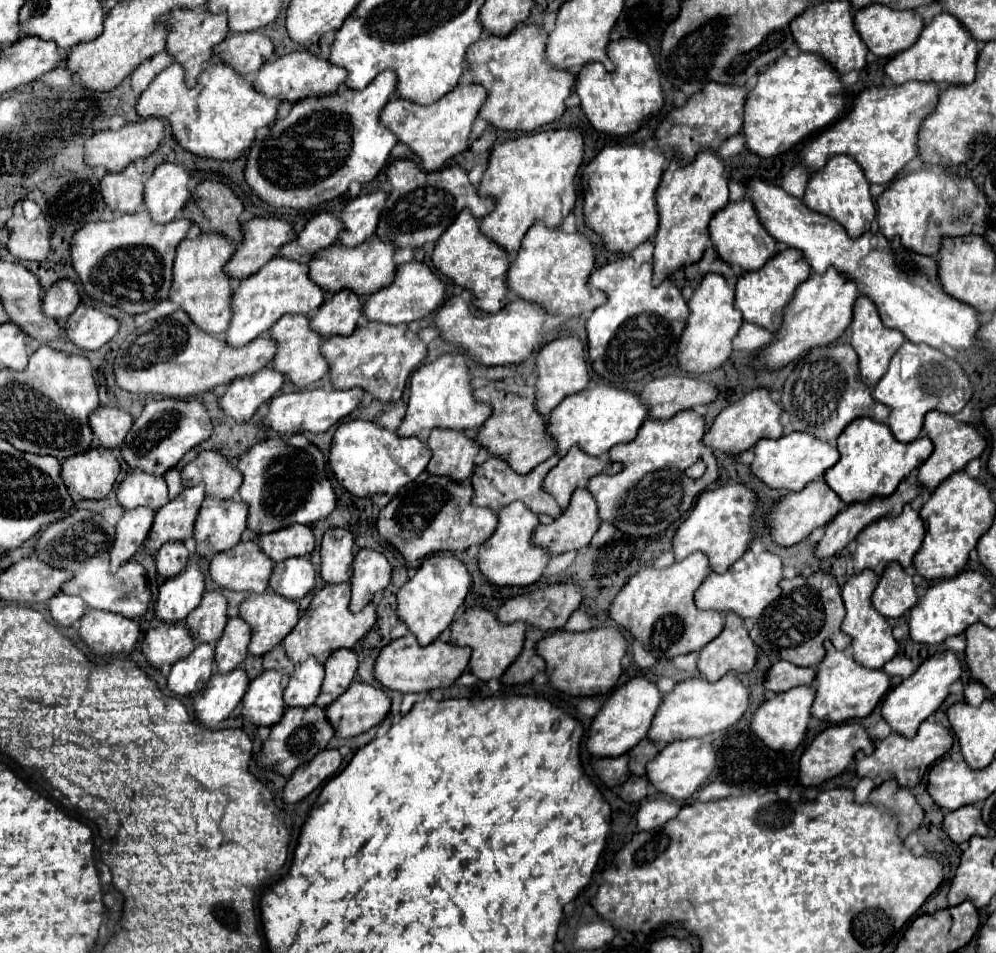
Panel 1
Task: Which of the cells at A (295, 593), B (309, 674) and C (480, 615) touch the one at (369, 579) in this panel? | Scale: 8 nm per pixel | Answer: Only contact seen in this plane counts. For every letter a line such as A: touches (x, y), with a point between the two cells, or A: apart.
A: apart
B: apart
C: apart

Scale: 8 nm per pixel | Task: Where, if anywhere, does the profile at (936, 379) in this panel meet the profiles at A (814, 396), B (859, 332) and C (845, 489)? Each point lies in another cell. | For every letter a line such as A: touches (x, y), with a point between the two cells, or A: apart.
A: touches (881, 403)
B: touches (888, 365)
C: touches (900, 439)

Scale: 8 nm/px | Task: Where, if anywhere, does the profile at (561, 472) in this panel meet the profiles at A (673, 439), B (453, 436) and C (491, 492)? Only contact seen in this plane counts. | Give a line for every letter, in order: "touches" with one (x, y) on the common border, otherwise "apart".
A: touches (594, 475)
B: apart
C: touches (548, 491)

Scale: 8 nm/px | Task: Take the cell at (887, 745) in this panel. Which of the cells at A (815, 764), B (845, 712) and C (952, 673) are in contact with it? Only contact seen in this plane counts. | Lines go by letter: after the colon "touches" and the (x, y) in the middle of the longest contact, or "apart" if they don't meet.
A: touches (874, 748)
B: apart
C: touches (909, 737)

